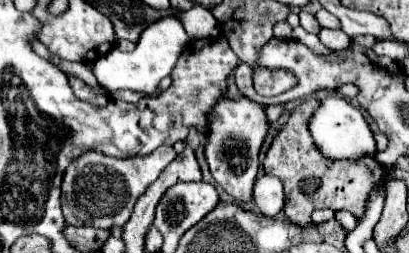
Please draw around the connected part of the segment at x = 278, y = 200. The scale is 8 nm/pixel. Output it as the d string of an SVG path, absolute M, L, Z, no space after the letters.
M258 177L254 183L254 201L264 217L276 217L284 205L284 189L276 177Z

